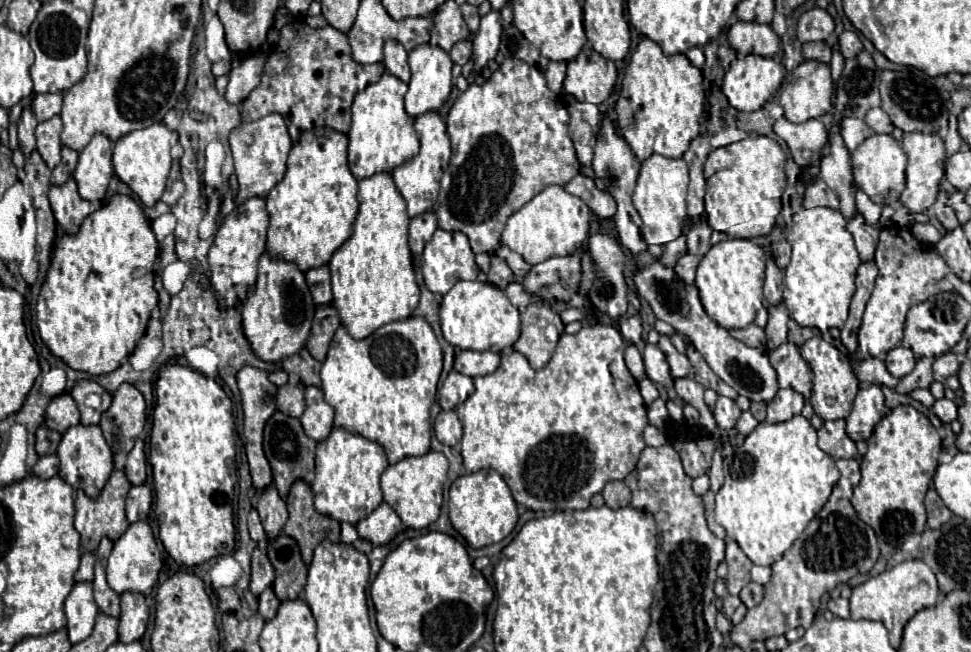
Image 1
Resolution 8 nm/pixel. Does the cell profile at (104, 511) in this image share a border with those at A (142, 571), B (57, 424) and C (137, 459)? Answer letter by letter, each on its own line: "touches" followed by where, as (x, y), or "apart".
A: touches (121, 534)
B: apart
C: touches (126, 477)

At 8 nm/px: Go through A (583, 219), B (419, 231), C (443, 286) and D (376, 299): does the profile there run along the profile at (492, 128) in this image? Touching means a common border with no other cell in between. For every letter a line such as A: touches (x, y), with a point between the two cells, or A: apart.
A: touches (525, 203)
B: touches (436, 219)
C: touches (463, 233)
D: apart

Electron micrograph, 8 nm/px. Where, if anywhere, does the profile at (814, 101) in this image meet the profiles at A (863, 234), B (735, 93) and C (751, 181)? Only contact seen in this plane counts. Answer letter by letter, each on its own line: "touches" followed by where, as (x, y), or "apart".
A: apart
B: touches (782, 84)
C: apart

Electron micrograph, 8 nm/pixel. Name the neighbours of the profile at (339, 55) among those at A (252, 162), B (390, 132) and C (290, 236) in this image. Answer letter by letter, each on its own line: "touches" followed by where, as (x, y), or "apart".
A: touches (281, 117)
B: touches (355, 96)
C: touches (320, 127)

